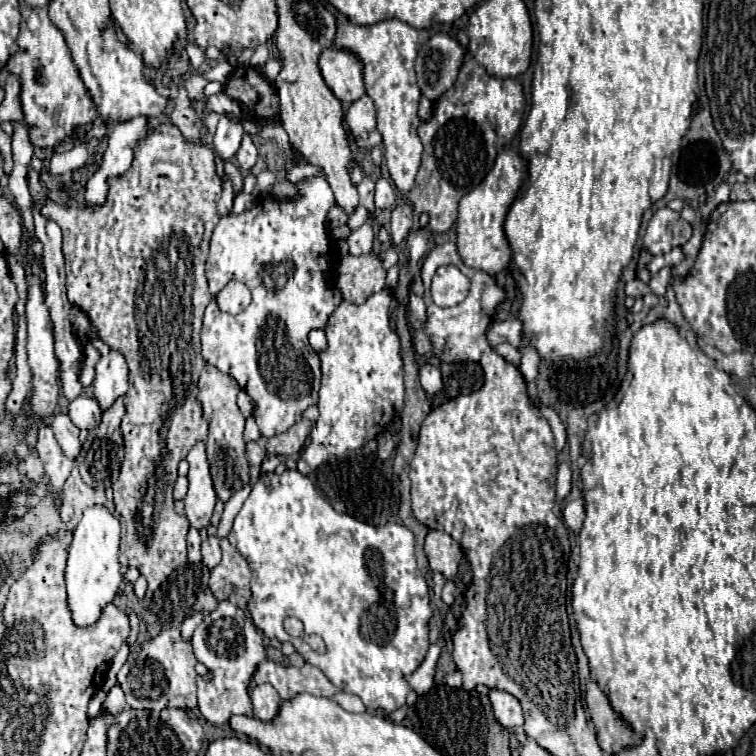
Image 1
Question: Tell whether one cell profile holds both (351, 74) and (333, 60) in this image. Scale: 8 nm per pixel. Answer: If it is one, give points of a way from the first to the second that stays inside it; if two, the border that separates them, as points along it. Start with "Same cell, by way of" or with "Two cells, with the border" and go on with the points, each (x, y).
Same cell, by way of (344, 67)

